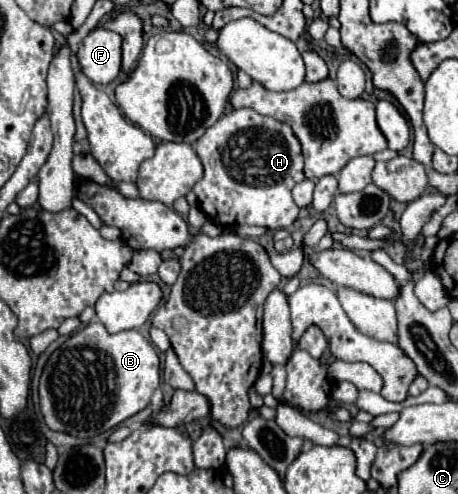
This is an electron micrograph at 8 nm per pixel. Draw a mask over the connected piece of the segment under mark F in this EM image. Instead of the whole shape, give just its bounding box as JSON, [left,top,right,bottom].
[77,29,121,83]

